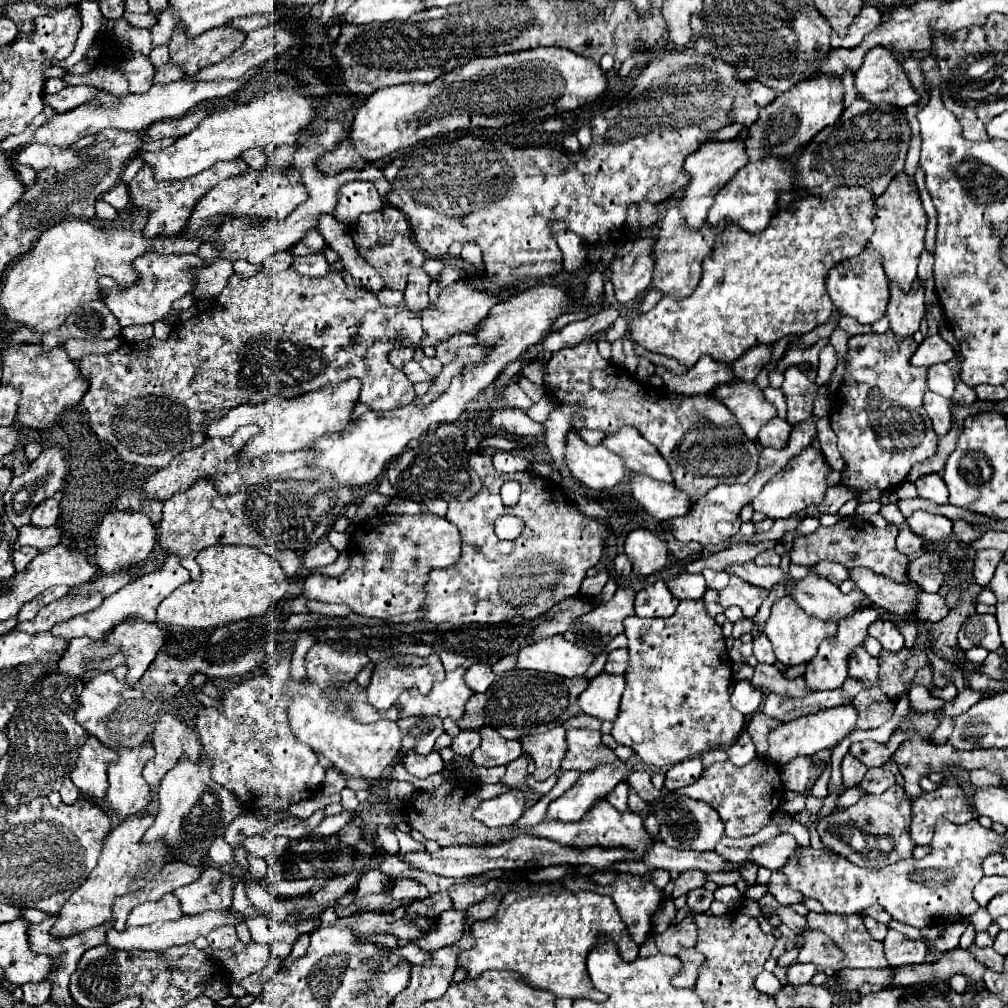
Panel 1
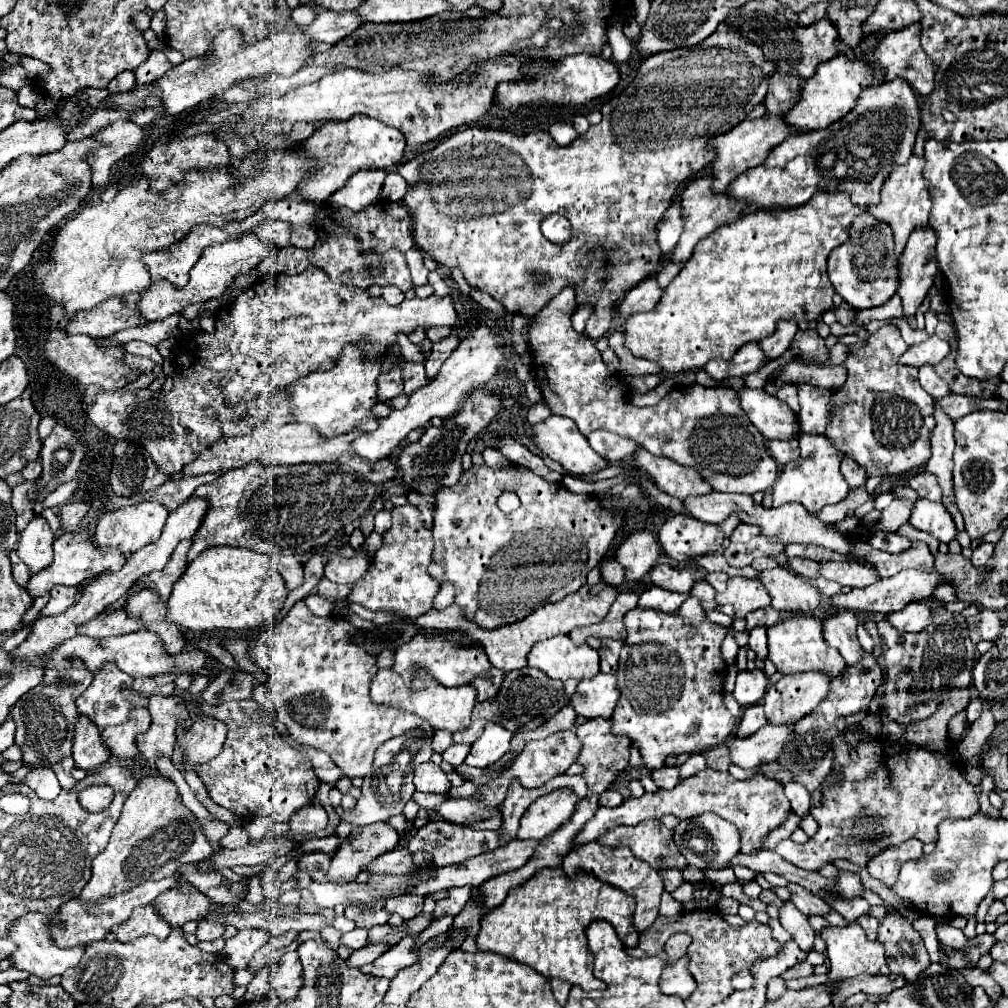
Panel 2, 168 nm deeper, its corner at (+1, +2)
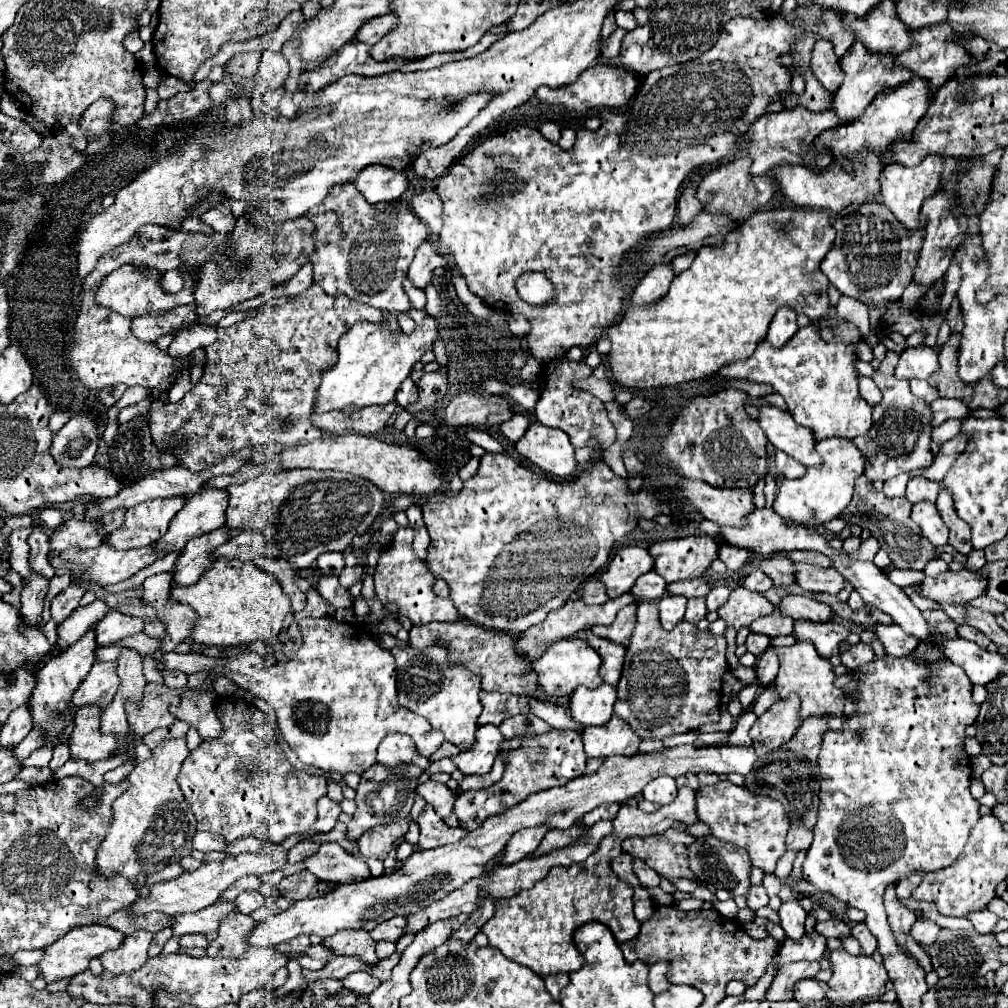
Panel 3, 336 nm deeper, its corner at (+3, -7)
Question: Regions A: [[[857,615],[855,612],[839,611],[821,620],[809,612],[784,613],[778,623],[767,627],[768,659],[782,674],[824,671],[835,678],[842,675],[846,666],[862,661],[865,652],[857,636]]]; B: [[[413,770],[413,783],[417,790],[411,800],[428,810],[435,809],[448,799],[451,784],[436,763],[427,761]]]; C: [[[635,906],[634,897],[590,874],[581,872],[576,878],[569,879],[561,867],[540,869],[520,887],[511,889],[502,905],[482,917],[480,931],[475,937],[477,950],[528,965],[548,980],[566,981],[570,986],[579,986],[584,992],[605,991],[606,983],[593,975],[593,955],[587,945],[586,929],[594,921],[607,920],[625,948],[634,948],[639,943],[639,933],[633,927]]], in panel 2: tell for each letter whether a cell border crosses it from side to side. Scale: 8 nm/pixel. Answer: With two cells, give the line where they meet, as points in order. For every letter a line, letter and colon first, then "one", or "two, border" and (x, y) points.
A: two, border (823, 620), (822, 633), (825, 641), (837, 650), (846, 665)
B: two, border (417, 790), (432, 792), (446, 795)
C: one

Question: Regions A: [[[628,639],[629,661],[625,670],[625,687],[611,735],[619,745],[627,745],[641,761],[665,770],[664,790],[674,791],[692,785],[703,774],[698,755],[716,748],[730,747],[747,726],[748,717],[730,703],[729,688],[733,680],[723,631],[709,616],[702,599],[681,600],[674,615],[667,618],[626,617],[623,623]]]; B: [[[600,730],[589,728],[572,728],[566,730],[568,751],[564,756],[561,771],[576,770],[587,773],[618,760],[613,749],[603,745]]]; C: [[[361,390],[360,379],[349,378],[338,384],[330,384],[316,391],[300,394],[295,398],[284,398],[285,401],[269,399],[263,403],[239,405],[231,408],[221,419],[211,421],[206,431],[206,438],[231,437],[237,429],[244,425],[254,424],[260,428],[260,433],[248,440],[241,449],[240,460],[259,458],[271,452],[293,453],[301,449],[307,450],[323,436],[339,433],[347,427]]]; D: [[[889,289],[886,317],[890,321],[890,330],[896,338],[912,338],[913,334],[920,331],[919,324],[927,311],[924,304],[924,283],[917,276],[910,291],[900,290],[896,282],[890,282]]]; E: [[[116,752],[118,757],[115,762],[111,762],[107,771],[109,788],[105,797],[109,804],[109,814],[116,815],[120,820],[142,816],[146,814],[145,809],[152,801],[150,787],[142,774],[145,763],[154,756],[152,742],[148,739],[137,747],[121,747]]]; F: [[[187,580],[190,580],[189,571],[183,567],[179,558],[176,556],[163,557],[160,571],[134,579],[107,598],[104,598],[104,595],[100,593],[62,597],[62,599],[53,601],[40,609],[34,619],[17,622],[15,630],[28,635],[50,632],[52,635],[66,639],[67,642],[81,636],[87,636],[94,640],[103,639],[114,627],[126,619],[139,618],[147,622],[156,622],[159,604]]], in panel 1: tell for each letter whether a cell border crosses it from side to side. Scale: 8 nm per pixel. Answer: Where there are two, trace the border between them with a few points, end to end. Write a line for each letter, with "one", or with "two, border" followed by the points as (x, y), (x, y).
A: two, border (697, 755), (681, 762), (676, 762), (664, 769)
B: one
C: one
D: one
E: one
F: two, border (104, 598), (96, 608), (57, 622), (50, 631)

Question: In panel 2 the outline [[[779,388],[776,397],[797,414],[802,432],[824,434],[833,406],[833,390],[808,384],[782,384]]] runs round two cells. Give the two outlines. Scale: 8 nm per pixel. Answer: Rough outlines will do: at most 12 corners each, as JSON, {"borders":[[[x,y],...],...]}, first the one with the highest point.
{"borders":[[[782,384],[776,395],[791,412],[798,414],[797,384]],[[799,384],[802,432],[824,434],[833,390]]]}

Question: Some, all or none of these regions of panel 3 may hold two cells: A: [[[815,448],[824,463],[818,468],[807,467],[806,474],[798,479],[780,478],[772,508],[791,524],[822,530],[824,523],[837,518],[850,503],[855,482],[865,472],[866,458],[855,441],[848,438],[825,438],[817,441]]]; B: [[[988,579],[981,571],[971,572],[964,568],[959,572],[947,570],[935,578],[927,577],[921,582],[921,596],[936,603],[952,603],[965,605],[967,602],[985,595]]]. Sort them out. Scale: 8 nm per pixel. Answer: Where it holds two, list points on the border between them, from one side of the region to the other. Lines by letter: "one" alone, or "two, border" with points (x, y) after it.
A: one
B: one

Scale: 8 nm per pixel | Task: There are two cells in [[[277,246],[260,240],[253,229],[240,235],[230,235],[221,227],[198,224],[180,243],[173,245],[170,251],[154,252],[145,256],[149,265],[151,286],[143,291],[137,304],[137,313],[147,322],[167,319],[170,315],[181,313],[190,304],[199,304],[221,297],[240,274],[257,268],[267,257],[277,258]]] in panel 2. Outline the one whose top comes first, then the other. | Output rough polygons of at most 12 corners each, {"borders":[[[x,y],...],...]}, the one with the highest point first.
{"borders":[[[208,223],[190,229],[170,251],[149,253],[152,282],[182,287],[204,249],[230,235]],[[255,234],[204,249],[186,285],[151,282],[145,324],[221,297],[240,274],[277,258]]]}

